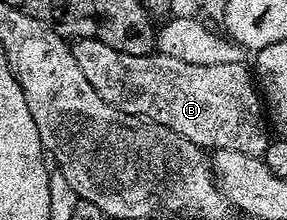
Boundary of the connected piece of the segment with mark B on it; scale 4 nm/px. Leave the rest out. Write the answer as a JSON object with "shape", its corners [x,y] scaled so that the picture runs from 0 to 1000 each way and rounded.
{"shape":[[[324,177],[261,182],[247,218],[258,277],[272,277],[341,441],[415,505],[477,523],[519,559],[578,568],[578,586],[606,586],[606,605],[634,605],[676,659],[742,691],[812,686],[895,714],[927,695],[941,559],[882,327],[868,309],[861,323],[850,286],[662,295],[662,277],[620,277],[620,259],[554,241],[425,241]]]}

